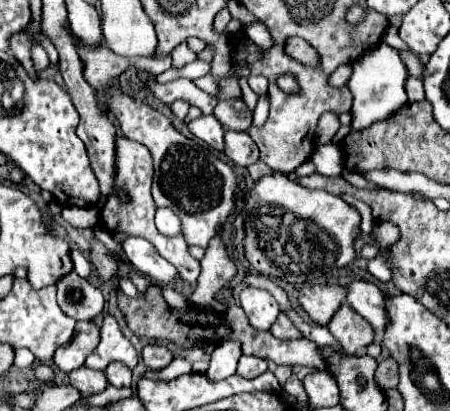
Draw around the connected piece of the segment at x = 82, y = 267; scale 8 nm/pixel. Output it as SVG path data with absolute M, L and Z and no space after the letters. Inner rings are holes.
M73 249L70 255L76 273L81 275L83 279L89 279L89 275L91 275L91 263L89 263L89 259L79 249Z

